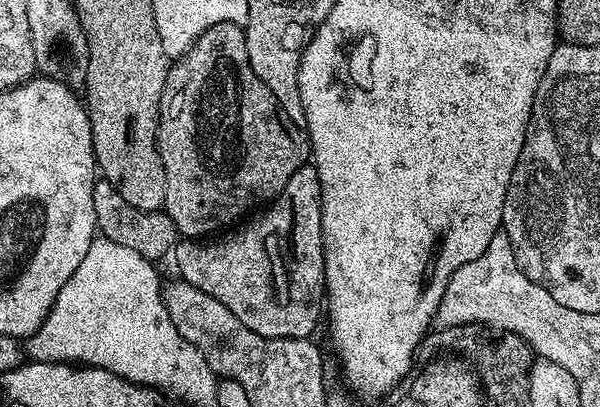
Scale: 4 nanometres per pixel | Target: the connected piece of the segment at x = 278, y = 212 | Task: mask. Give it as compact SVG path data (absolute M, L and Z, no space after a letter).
M308 161L284 185L284 189L265 208L259 219L243 222L239 231L223 239L210 237L199 241L186 237L175 246L172 260L178 266L181 282L191 283L196 289L216 297L241 323L248 325L252 333L260 333L265 339L308 339L318 327L318 318L324 315L326 293L326 262L322 248L322 186L320 173L313 162Z

